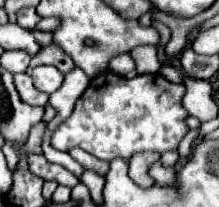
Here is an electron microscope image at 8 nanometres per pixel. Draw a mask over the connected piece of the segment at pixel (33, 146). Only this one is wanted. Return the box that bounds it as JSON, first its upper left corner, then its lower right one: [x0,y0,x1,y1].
[26,121,46,153]

